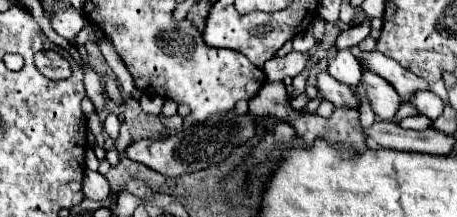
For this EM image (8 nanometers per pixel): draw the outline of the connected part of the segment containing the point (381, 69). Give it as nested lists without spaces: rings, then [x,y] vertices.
[[[351,47],[351,53],[355,57],[361,57],[369,71],[387,79],[397,89],[401,99],[405,99],[405,101],[409,101],[417,91],[427,91],[429,89],[429,83],[425,83],[425,79],[413,75],[411,71],[403,69],[397,61],[393,61],[393,59],[377,53],[377,51],[363,53],[363,51],[359,51],[359,47]]]

